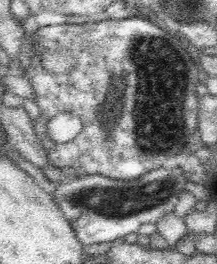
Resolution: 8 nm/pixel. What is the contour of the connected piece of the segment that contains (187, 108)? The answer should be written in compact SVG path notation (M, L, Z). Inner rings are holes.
M130 16L128 19L107 19L106 21L100 21L96 23L87 23L86 25L60 25L39 27L37 32L31 38L31 58L29 58L29 66L26 68L26 77L32 82L34 91L36 92L36 104L40 108L41 116L45 122L50 120L58 112L73 112L82 120L82 129L77 136L75 136L73 142L67 142L67 146L63 146L63 152L61 148L59 150L51 150L51 163L55 164L55 167L73 167L80 170L87 175L98 175L103 178L111 178L120 181L134 181L141 179L145 174L153 172L163 167L163 163L170 156L179 155L184 145L194 140L197 136L198 114L199 114L199 97L197 97L196 86L199 83L198 75L200 68L195 61L189 55L189 52L181 46L181 42L175 36L175 32L170 28L160 27L159 24L154 24L153 20ZM55 48L62 48L63 50L70 50L76 58L76 69L68 75L50 75L45 73L38 59L43 50L55 50Z

